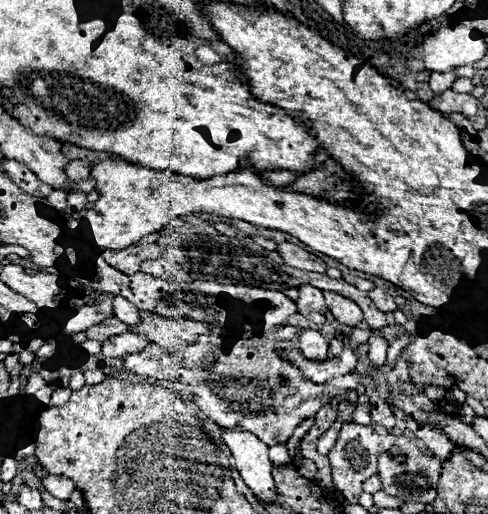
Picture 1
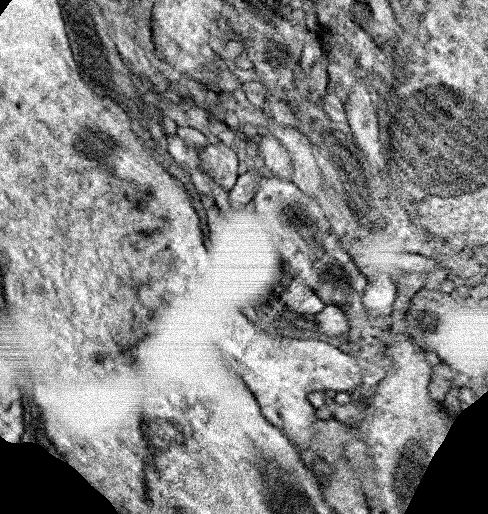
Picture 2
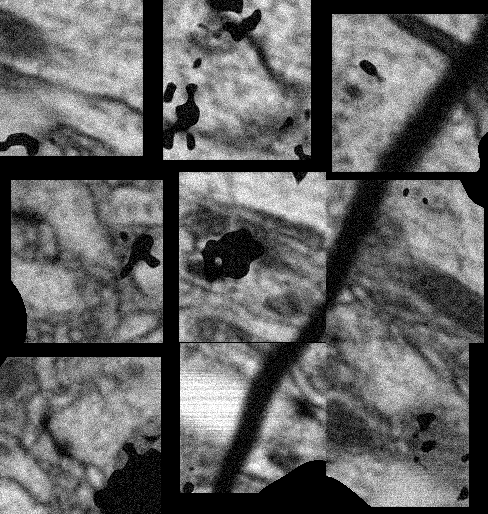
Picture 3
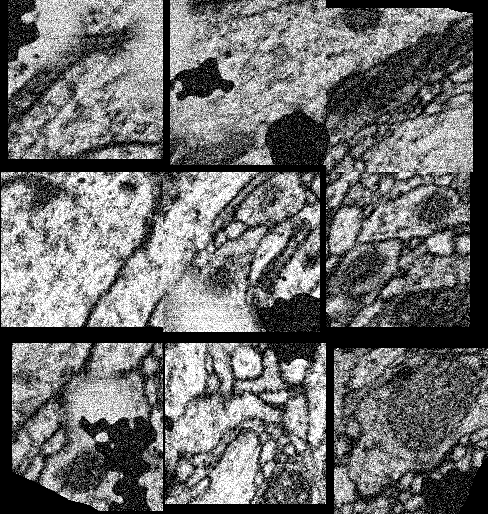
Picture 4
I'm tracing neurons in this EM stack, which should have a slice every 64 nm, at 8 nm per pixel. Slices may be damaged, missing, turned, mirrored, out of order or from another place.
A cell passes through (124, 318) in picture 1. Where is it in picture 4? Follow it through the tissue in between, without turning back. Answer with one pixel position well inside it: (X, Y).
(247, 363)

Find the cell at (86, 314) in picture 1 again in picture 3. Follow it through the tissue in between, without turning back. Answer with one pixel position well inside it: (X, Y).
(40, 291)

